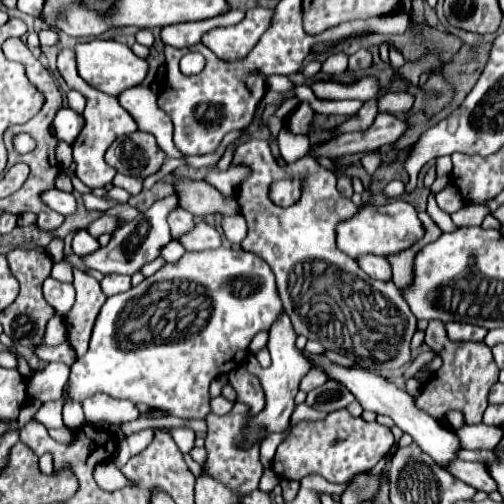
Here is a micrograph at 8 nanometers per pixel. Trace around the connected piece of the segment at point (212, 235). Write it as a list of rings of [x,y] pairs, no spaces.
[[[201,221],[201,223],[197,223],[197,225],[193,227],[193,231],[187,233],[187,237],[181,239],[181,245],[183,245],[187,251],[217,249],[217,247],[221,247],[221,233],[219,233],[213,225]]]

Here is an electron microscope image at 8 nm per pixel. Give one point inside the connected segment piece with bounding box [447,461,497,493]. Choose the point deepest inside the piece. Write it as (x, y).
(477, 475)

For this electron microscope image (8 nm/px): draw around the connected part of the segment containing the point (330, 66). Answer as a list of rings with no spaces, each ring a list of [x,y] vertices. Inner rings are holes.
[[[341,51],[331,53],[323,63],[323,71],[325,73],[341,73],[347,69],[347,61],[349,61],[349,57],[345,53],[341,53]]]

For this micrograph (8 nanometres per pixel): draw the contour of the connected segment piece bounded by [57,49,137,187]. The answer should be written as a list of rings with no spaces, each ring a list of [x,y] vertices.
[[[63,49],[57,57],[57,69],[61,73],[61,77],[65,79],[65,83],[79,91],[85,99],[87,99],[87,107],[83,111],[83,119],[85,125],[81,129],[81,133],[77,135],[75,143],[73,143],[73,159],[75,159],[75,175],[87,185],[87,187],[103,187],[105,183],[111,183],[111,179],[115,177],[115,169],[109,167],[103,159],[107,147],[119,137],[119,135],[129,135],[137,129],[137,123],[131,119],[131,115],[119,105],[117,97],[105,95],[101,91],[95,91],[95,87],[91,87],[89,83],[85,83],[79,73],[77,73],[77,59],[75,59],[75,51],[71,49]]]

